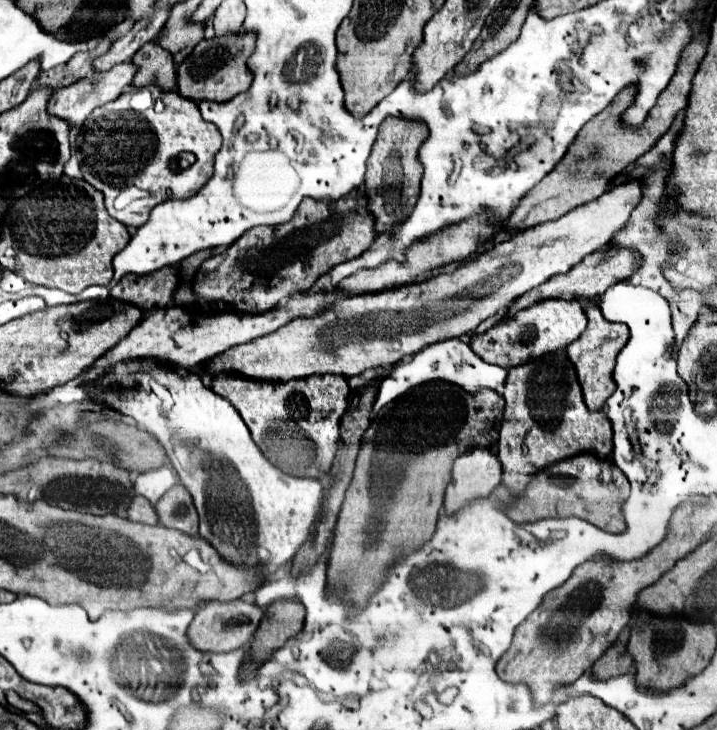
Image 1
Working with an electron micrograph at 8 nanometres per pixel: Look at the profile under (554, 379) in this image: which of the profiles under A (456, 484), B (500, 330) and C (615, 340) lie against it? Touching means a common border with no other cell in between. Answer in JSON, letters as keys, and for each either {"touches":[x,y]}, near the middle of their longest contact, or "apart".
{"A":{"touches":[502,466]},"B":{"touches":[536,357]},"C":{"touches":[580,384]}}

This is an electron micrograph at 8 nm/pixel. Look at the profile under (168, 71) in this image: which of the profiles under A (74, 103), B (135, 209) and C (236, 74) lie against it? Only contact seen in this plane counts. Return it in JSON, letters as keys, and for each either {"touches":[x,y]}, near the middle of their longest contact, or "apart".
{"A":{"touches":[137,72]},"B":{"touches":[163,87]},"C":{"touches":[176,78]}}

